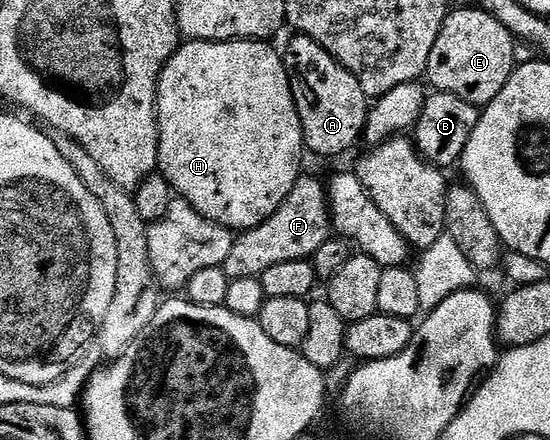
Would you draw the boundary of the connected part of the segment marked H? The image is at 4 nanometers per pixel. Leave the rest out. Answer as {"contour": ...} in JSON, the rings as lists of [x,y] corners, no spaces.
{"contour":[[[188,40],[173,54],[171,60],[160,73],[160,83],[156,89],[156,123],[160,129],[159,173],[171,184],[173,191],[183,201],[189,202],[206,220],[216,222],[233,232],[255,230],[257,226],[267,222],[274,212],[290,196],[294,184],[302,176],[300,157],[306,154],[304,145],[304,129],[298,116],[296,101],[292,95],[292,85],[288,74],[284,71],[284,60],[279,49],[264,40],[237,40],[234,42],[197,42]]]}

